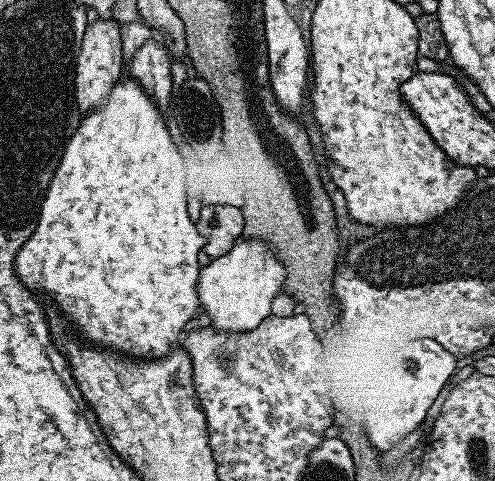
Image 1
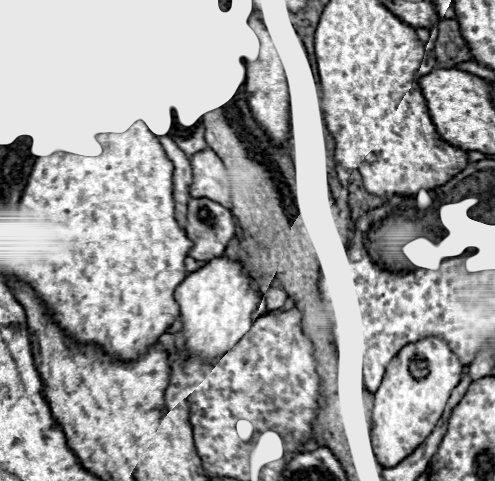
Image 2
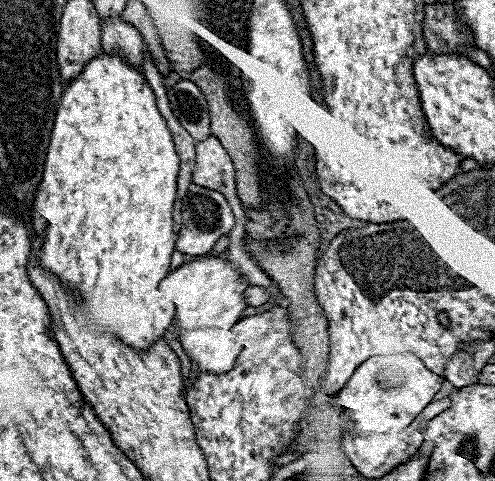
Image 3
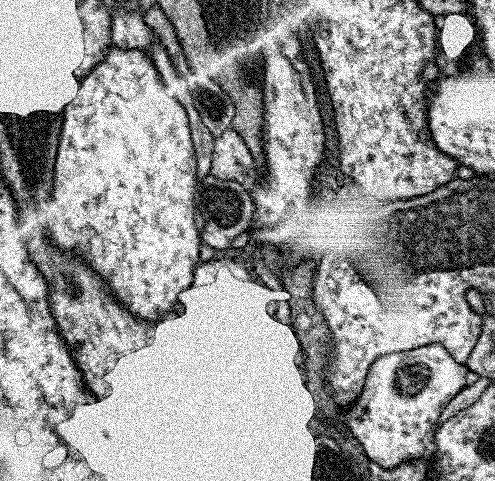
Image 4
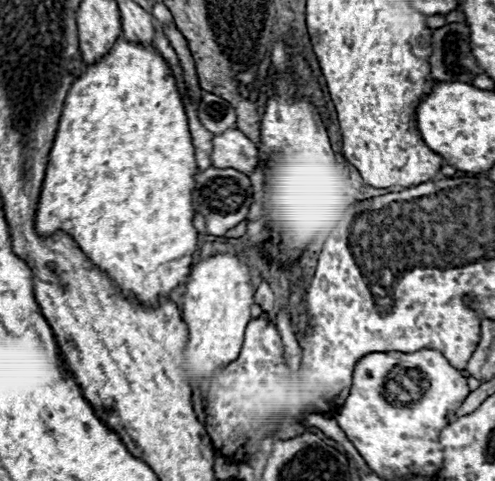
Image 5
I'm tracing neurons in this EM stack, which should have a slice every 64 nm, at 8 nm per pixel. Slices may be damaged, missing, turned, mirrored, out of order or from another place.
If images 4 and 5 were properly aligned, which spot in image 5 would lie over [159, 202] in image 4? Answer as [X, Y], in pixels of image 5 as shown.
[152, 200]

